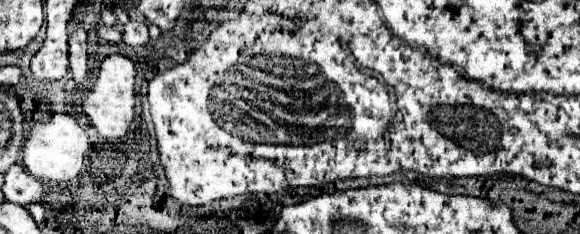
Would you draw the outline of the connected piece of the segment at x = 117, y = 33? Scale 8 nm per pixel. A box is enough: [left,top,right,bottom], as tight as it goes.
[98,21,124,43]

